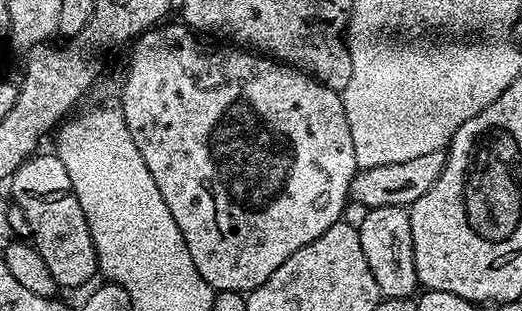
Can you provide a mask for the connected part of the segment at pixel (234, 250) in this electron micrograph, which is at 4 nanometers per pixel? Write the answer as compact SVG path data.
M182 21L170 22L152 26L130 43L131 55L127 58L127 75L123 78L121 103L125 128L129 128L129 136L133 136L133 144L137 144L137 152L141 152L141 157L145 159L145 168L149 168L165 204L169 204L169 212L173 212L173 220L177 220L177 228L181 228L181 236L185 236L189 256L193 256L193 264L197 264L197 272L205 276L211 289L216 292L250 292L265 284L265 280L269 280L269 276L273 276L273 272L277 272L277 268L281 268L281 264L285 264L285 260L289 260L289 256L293 256L297 248L305 248L305 244L317 240L321 232L340 221L343 211L349 205L351 182L356 176L357 167L349 120L345 120L343 95L340 91L321 84L311 75L304 74L302 70L296 70L294 66L235 44L224 44L222 41L200 36Z

